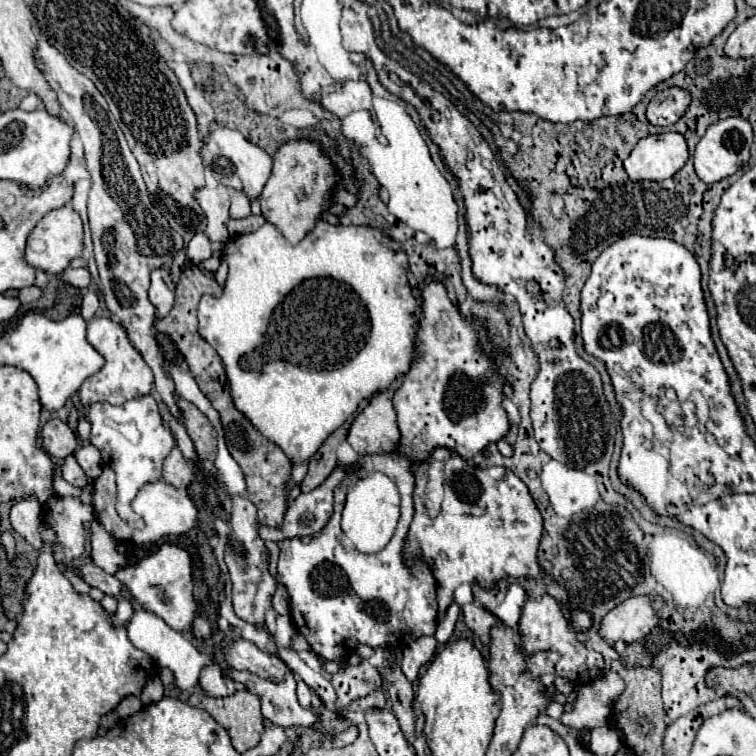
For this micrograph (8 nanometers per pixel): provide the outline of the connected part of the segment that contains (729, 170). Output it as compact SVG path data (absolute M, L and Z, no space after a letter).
M728 117L718 123L712 123L694 151L694 171L704 183L718 183L730 175L734 175L742 165L750 159L750 145L752 145L752 125L740 117Z

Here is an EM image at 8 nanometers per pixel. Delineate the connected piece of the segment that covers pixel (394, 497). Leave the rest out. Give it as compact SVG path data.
M374 471L368 477L358 479L352 485L352 489L348 491L340 525L342 525L344 535L350 539L350 543L354 545L356 551L366 553L366 555L374 555L388 545L388 541L392 539L392 535L396 531L398 519L400 519L398 487L390 477L386 477L380 471Z

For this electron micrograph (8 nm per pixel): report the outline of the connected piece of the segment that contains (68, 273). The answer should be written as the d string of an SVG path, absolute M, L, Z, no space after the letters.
M68 267L60 277L60 281L70 283L79 289L87 288L91 282L91 275L87 268Z

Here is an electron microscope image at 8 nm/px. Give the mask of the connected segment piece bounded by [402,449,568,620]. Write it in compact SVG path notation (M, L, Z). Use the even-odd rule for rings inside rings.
M436 449L432 453L432 463L442 461L442 471L450 495L442 503L442 515L438 519L418 519L414 521L416 531L410 529L410 535L404 541L404 565L412 567L414 561L422 559L436 579L436 599L438 603L438 620L444 619L448 607L454 601L454 591L460 583L478 583L484 589L492 589L500 579L544 579L548 583L548 595L554 599L566 601L564 589L556 585L548 573L542 571L536 559L536 551L542 537L542 517L528 493L528 487L506 467L476 467L464 461L450 449Z

